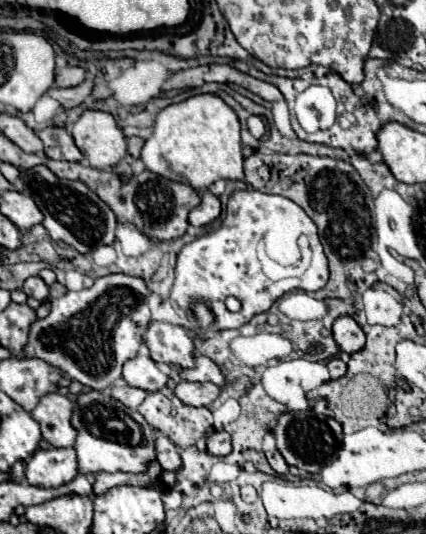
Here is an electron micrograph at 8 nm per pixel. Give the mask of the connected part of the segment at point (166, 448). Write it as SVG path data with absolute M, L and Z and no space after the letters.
M157 437L157 461L165 471L179 471L183 465L177 447L167 437Z

